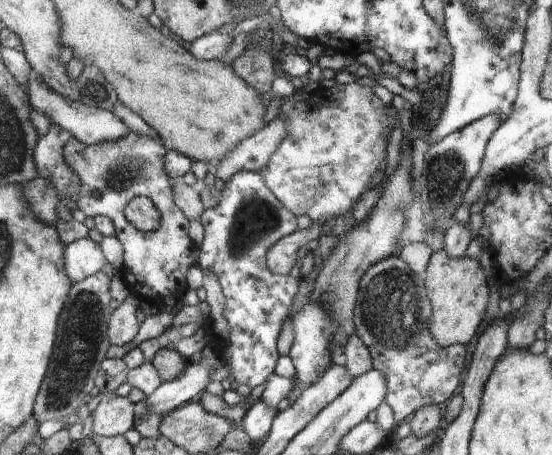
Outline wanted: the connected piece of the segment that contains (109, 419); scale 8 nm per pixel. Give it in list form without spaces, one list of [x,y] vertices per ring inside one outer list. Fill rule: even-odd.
[[[107,394],[92,412],[92,434],[95,438],[122,436],[135,426],[135,405],[128,397]]]

